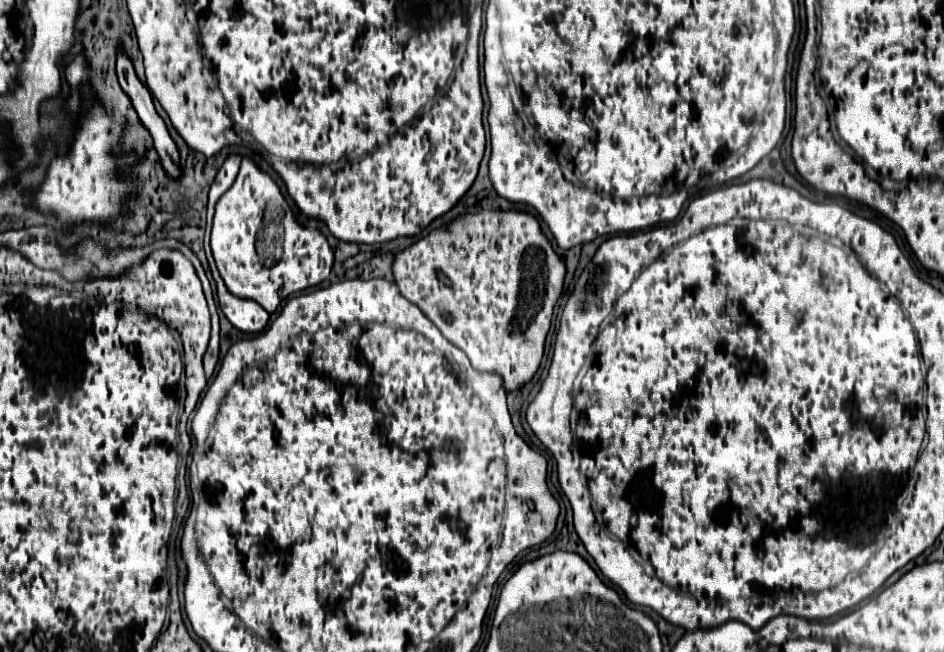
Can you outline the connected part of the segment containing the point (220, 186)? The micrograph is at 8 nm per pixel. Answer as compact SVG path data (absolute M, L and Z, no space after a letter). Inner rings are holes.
M231 155L223 167L219 169L213 185L211 185L211 191L209 191L209 211L207 211L207 237L209 237L209 231L211 231L211 215L213 215L213 207L215 203L219 201L219 197L233 185L235 177L237 177L237 171L239 171L239 163L241 163L241 157L239 155Z

